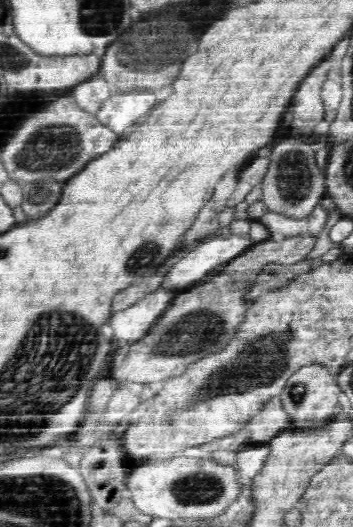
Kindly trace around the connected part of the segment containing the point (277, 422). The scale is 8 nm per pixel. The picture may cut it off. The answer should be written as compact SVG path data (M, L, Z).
M280 396L271 397L248 421L249 441L252 443L268 442L281 430L293 425L290 415L285 411Z

